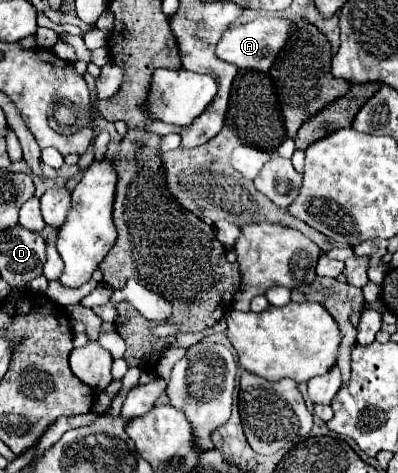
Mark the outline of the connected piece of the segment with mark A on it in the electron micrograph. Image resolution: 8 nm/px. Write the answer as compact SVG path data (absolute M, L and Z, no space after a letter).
M257 17L245 25L227 29L221 41L215 47L215 55L221 61L237 65L239 69L255 69L255 71L269 71L269 65L275 61L281 45L289 39L289 29L293 29L293 21L279 19L279 17Z

